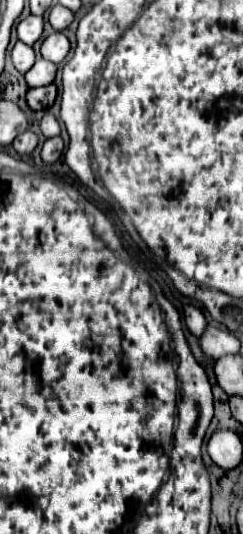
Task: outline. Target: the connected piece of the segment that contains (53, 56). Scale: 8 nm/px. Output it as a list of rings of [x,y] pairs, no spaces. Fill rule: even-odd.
[[[51,33],[49,37],[45,37],[43,45],[41,45],[41,55],[47,61],[53,63],[61,63],[69,53],[69,39],[63,33]]]

